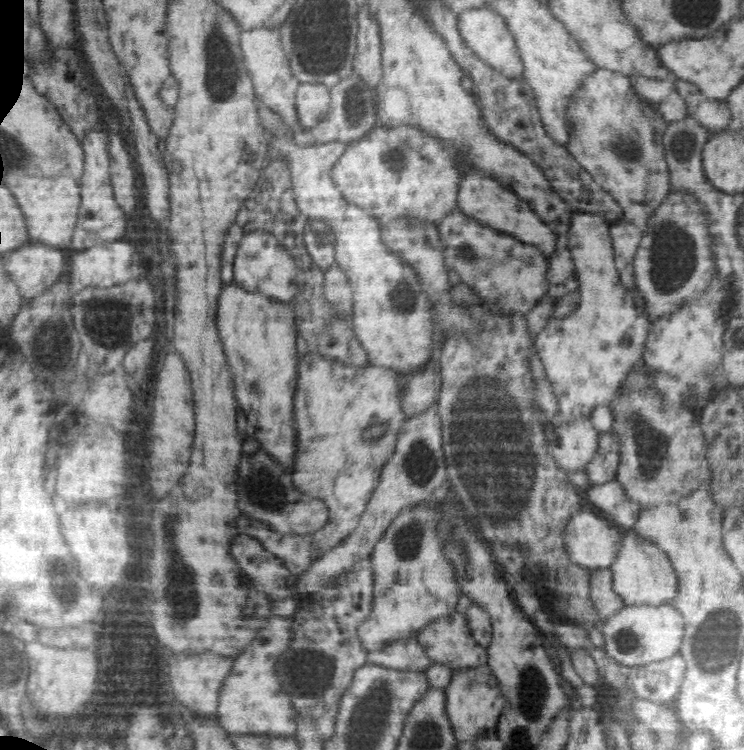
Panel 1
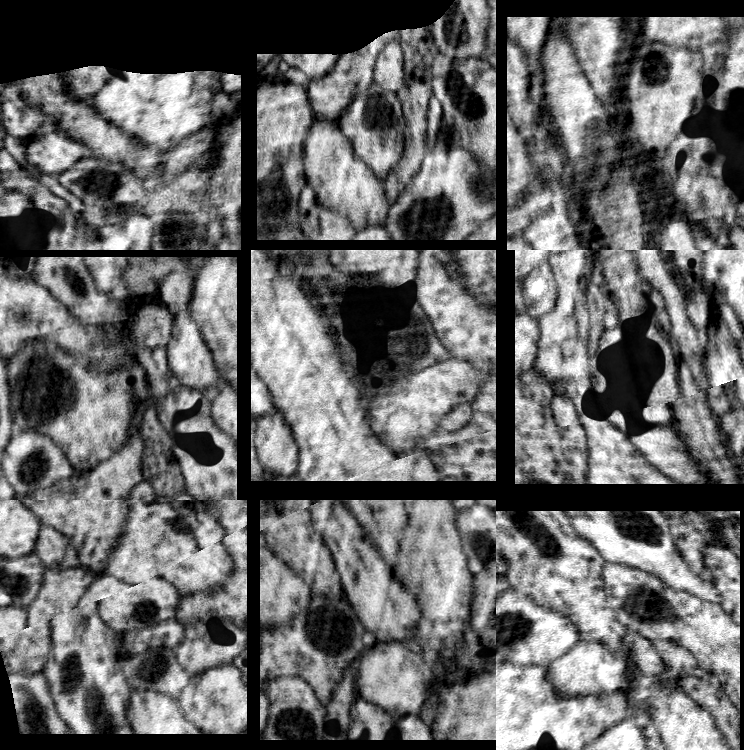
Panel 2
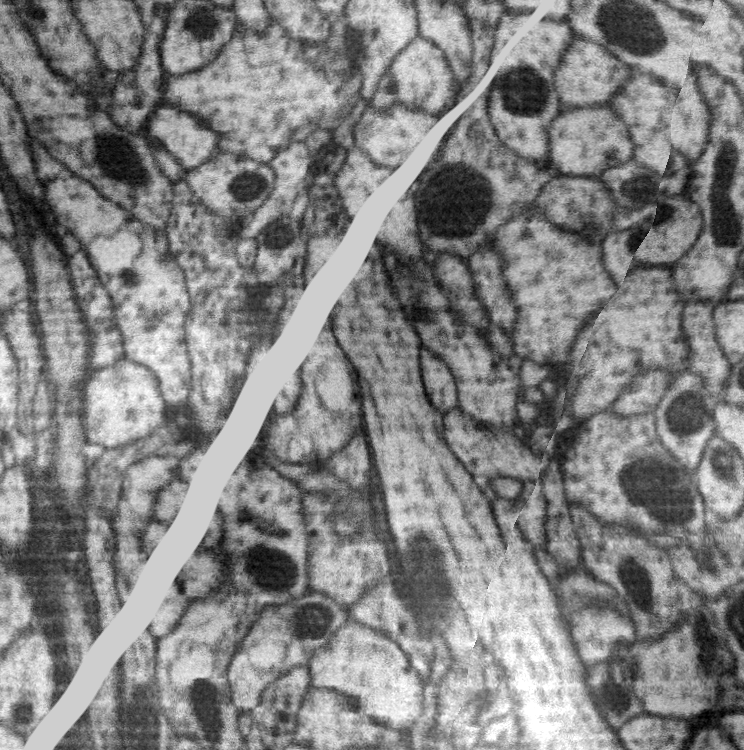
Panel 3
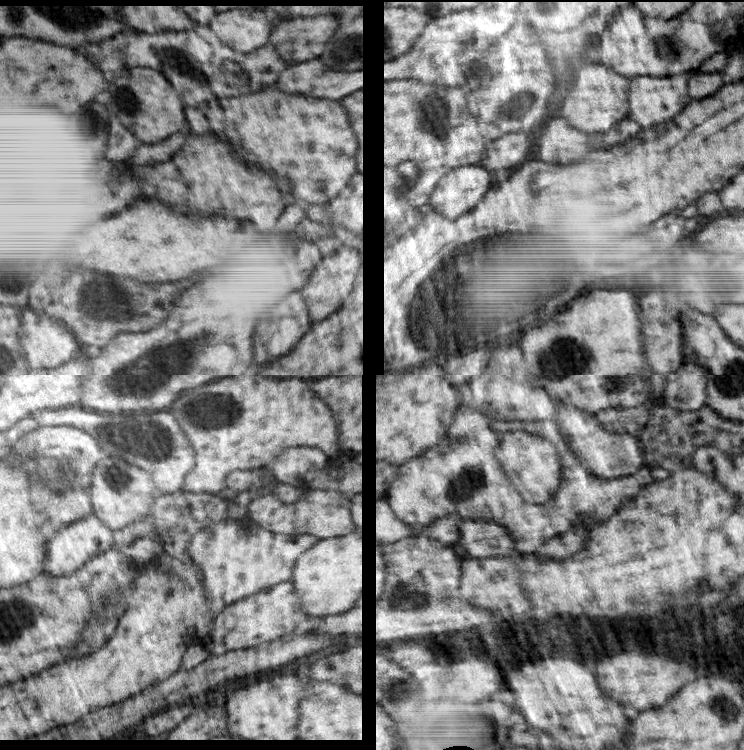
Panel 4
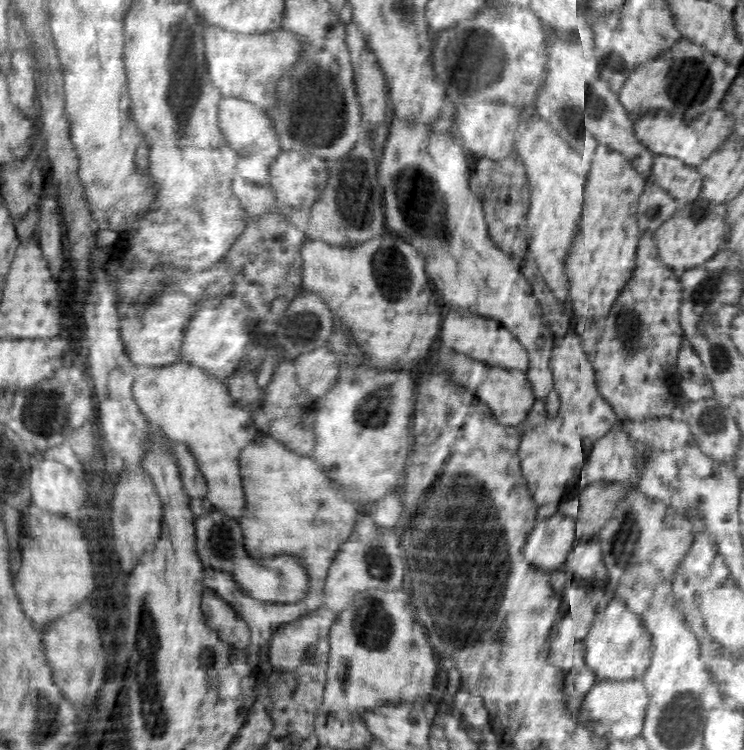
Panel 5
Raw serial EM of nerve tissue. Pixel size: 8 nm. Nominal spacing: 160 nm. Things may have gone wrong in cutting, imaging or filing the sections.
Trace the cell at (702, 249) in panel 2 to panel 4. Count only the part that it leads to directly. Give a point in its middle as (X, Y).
(333, 723)

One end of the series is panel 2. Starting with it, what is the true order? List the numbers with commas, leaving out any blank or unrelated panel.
2, 3, 4, 5, 1

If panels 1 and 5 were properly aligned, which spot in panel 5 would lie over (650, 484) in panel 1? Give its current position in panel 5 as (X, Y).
(624, 542)

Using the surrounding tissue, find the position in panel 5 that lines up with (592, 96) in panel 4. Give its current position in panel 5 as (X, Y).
(633, 649)

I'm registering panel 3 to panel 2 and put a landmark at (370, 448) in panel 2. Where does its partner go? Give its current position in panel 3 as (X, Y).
(359, 371)

